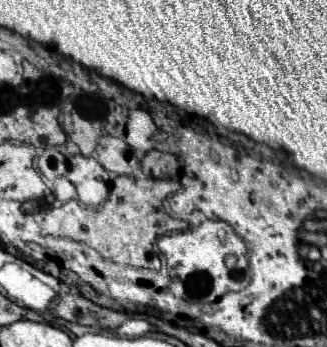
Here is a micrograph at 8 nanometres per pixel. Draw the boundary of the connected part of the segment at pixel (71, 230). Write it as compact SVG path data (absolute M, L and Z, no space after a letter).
M117 176L109 198L103 206L89 208L79 206L77 200L71 200L59 208L49 210L43 222L43 234L51 236L67 236L77 242L85 242L91 248L99 250L103 258L109 258L119 264L135 264L137 268L151 268L159 270L161 260L157 256L155 244L157 238L171 230L185 230L189 228L187 222L177 222L163 210L163 200L177 192L181 184L171 178L131 178L131 176Z

